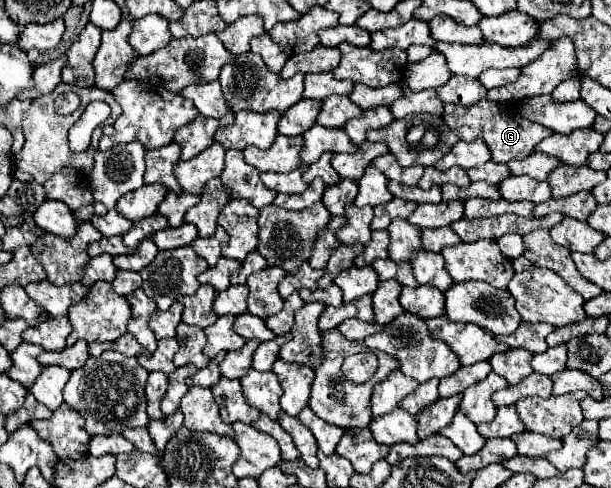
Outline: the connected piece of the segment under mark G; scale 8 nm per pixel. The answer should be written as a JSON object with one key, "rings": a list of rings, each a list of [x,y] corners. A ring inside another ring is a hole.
{"rings":[[[480,100],[472,106],[444,104],[442,116],[444,116],[444,122],[458,134],[460,140],[470,142],[470,140],[482,138],[492,152],[492,160],[502,162],[502,164],[530,156],[534,148],[538,146],[538,142],[544,140],[544,136],[552,134],[548,128],[542,128],[540,124],[534,124],[526,120],[524,116],[520,116],[518,112],[514,112],[510,104],[498,104],[498,102],[488,102],[488,100]]]}

